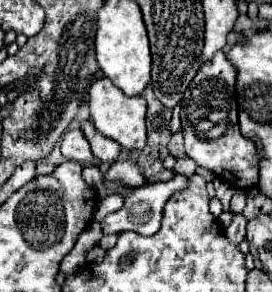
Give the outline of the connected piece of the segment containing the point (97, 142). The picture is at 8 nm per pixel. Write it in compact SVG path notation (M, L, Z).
M84 122L84 124L82 124L82 132L84 132L86 140L90 142L92 154L94 154L98 160L108 162L108 164L114 164L114 162L118 160L120 146L118 146L114 140L108 140L106 136L98 134L92 122Z

